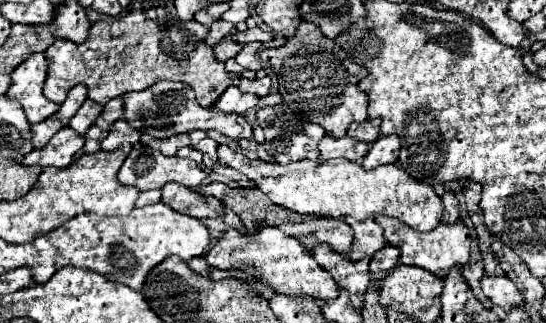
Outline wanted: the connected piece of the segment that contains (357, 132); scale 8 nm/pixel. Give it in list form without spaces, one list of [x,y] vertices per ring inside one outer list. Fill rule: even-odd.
[[[365,120],[365,122],[353,122],[349,126],[349,132],[347,136],[351,138],[359,138],[361,142],[375,142],[375,138],[379,138],[379,126],[381,126],[381,120]]]

